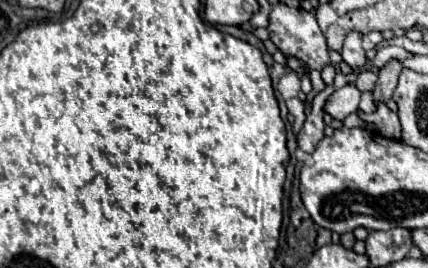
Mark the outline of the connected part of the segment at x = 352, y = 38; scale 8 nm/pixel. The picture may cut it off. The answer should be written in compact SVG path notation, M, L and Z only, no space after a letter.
M348 33L344 47L342 47L342 59L352 67L358 69L366 63L366 53L362 47L362 37L360 33Z

